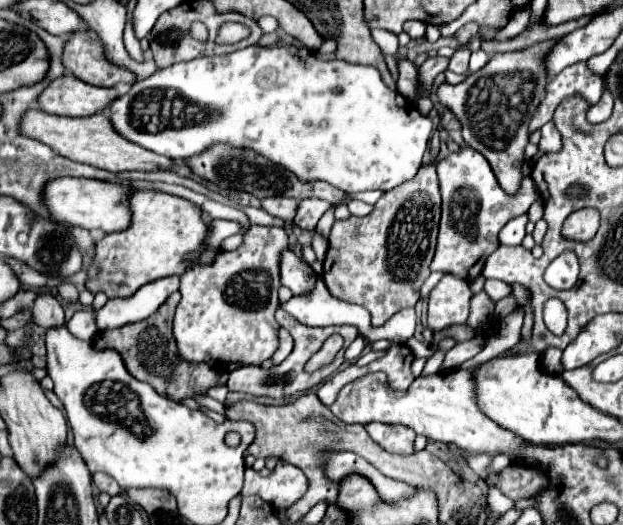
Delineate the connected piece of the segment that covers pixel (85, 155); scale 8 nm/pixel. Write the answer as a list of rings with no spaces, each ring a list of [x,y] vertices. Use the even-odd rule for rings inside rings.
[[[29,109],[21,121],[19,121],[19,131],[25,137],[37,139],[51,147],[57,155],[67,157],[77,163],[85,163],[97,169],[105,171],[153,171],[153,169],[167,169],[171,161],[163,155],[157,155],[153,151],[145,151],[143,147],[135,147],[127,139],[121,139],[121,135],[115,135],[113,127],[109,127],[109,119],[105,113],[89,115],[89,117],[57,117],[43,113],[39,109]]]

